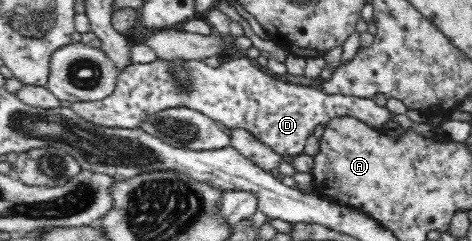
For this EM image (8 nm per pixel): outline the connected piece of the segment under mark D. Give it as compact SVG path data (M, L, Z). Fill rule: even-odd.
M247 57L229 60L217 68L207 66L202 60L189 60L181 65L189 77L187 86L180 86L184 81L174 77L170 61L155 59L147 64L131 63L119 71L113 94L95 102L72 103L70 110L97 126L132 129L140 127L151 114L186 107L205 114L227 130L247 130L286 159L303 154L305 140L313 135L315 128L327 127L333 118L352 117L379 128L395 117L369 98L325 94L317 88L278 80L276 76L263 73L257 63Z

